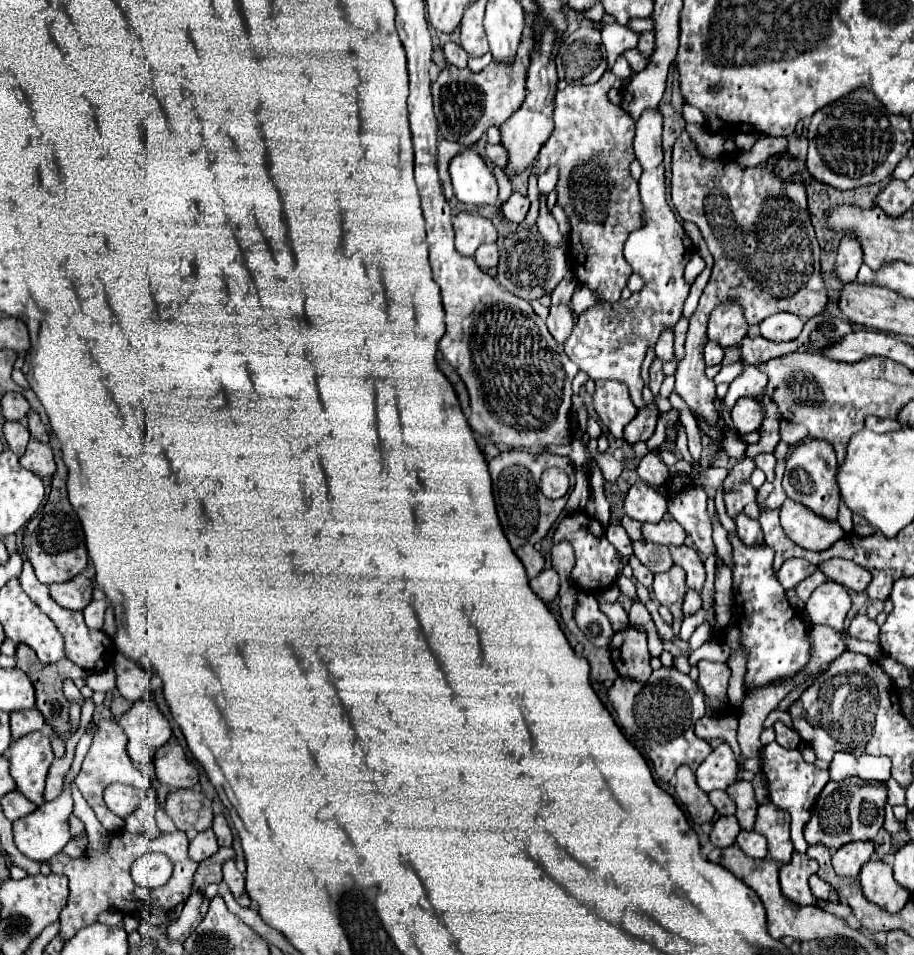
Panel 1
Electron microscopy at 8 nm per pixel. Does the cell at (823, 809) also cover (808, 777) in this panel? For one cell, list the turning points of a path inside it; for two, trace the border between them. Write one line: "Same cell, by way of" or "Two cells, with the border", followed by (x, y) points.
Two cells, with the border (809, 845), (804, 838), (803, 831), (805, 825), (810, 821), (811, 811), (817, 797), (826, 787), (826, 784), (831, 781)

